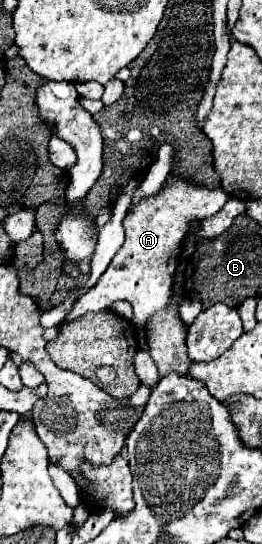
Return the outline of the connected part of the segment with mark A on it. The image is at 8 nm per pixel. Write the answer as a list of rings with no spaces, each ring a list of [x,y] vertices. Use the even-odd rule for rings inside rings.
[[[168,175],[158,193],[142,197],[136,205],[128,209],[122,221],[126,229],[124,245],[120,247],[108,269],[102,273],[98,283],[74,303],[74,309],[68,313],[62,325],[86,315],[88,311],[104,311],[116,301],[128,301],[134,307],[134,325],[146,323],[146,319],[164,309],[172,297],[174,271],[190,227],[196,221],[216,215],[228,201],[228,197],[230,195],[220,187],[208,189],[190,183],[188,179],[176,179],[176,175]]]

